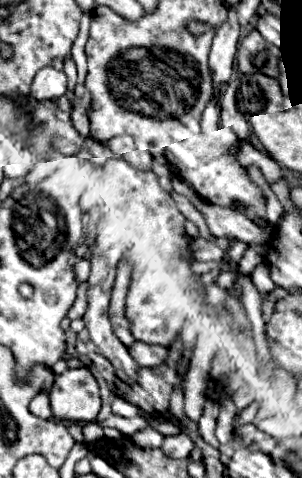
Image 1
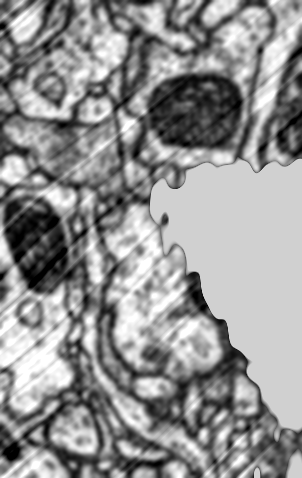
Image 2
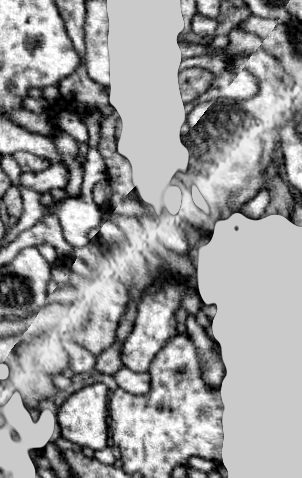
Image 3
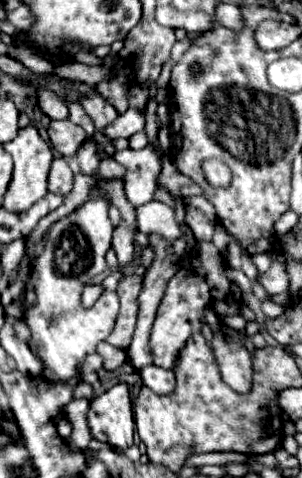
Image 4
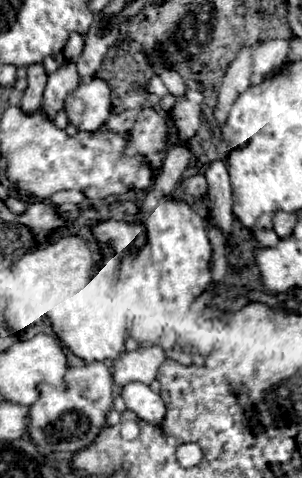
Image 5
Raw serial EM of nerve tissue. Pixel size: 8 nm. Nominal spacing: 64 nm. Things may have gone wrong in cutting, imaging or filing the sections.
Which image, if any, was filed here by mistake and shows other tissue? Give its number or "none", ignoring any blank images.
5

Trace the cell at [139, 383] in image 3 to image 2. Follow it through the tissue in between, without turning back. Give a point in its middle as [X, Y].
[151, 389]

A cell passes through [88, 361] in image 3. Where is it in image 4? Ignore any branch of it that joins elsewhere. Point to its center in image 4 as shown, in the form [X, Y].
[112, 358]

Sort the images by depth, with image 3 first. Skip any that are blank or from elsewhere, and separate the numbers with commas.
3, 4, 1, 2

